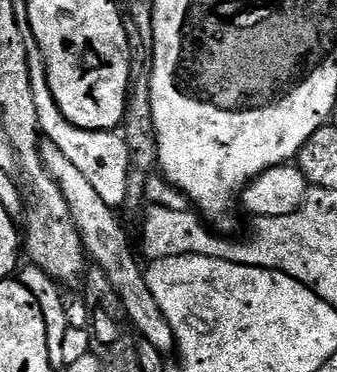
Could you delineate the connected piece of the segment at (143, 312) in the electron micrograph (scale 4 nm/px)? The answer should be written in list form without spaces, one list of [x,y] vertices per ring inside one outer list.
[[[46,139],[40,142],[40,146],[41,162],[45,164],[45,170],[59,187],[59,191],[63,191],[63,199],[67,199],[71,219],[81,233],[81,244],[85,246],[86,254],[91,258],[92,264],[102,269],[107,279],[111,279],[111,287],[115,287],[115,295],[119,295],[138,338],[144,344],[158,349],[162,355],[169,355],[169,352],[172,354],[175,342],[171,323],[167,323],[159,303],[155,303],[155,295],[151,295],[151,287],[147,287],[142,266],[137,266],[138,254],[135,251],[133,254],[129,247],[129,239],[120,223],[117,222],[116,215],[118,214],[109,208],[107,203],[103,203],[92,184],[70,160],[64,158],[57,146]]]

